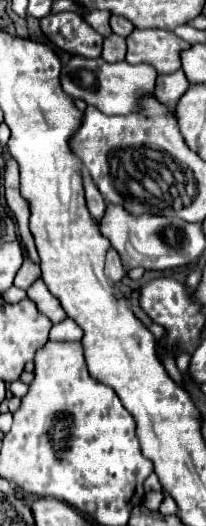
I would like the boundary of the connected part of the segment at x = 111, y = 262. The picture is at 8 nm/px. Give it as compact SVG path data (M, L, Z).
M111 249L111 251L107 253L107 259L105 259L105 275L107 275L111 281L121 281L121 279L125 277L125 273L127 273L127 271L123 269L117 251Z

